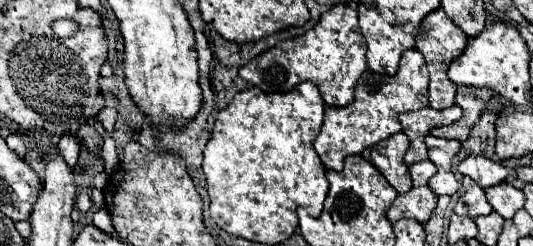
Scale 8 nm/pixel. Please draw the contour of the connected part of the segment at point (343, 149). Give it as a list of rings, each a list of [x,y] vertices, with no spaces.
[[[412,48],[402,54],[400,68],[394,76],[366,70],[356,84],[352,104],[344,108],[326,108],[324,124],[314,148],[326,168],[342,172],[342,162],[346,156],[360,154],[364,148],[372,148],[392,134],[398,134],[402,130],[398,116],[406,110],[420,110],[424,106],[428,106],[428,68],[424,56]]]

